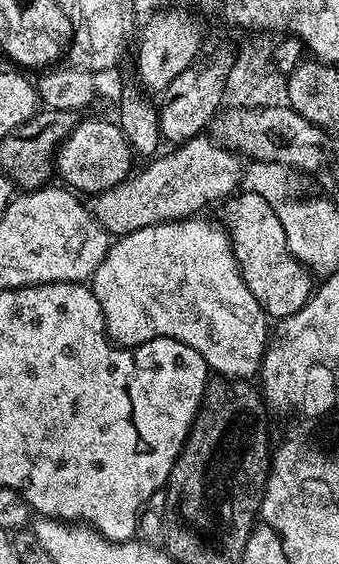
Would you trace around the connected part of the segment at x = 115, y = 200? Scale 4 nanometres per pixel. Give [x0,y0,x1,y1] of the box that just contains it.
[91,137,242,237]

